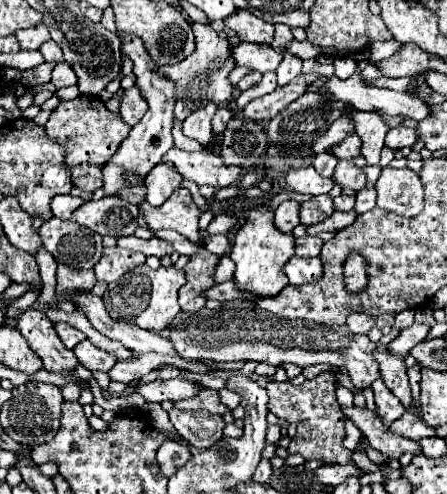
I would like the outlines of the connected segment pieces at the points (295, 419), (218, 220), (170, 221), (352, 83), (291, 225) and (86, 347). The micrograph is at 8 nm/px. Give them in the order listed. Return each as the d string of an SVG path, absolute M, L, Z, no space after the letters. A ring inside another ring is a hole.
M321 373L315 379L307 379L303 385L289 383L267 383L269 411L281 421L297 423L297 435L291 439L289 453L299 453L301 457L321 459L325 463L351 463L351 451L343 447L345 439L345 419L335 399L335 375Z
M217 215L217 217L213 217L211 225L207 227L207 233L209 235L215 235L215 233L225 233L227 235L235 227L235 223L237 223L237 219L231 217L231 215Z
M177 189L161 207L141 203L139 209L145 215L149 229L173 229L191 239L191 243L203 243L203 237L199 235L199 217L203 211L193 203L187 189Z
M333 75L331 79L327 79L327 85L325 85L325 79L319 77L309 87L309 91L317 91L317 89L327 89L329 95L351 103L359 111L375 111L381 115L401 115L415 121L421 121L431 113L431 107L419 97L411 93L397 93L389 89L369 87L363 83L361 75L353 75L345 81Z
M293 199L281 201L279 207L275 209L275 227L283 233L291 233L301 223L299 221L299 207L301 207L301 203L297 203Z
M89 339L79 343L73 349L73 353L77 355L79 363L85 365L89 371L103 371L103 373L107 373L117 363L117 357L113 353L107 353L107 351L95 347Z

